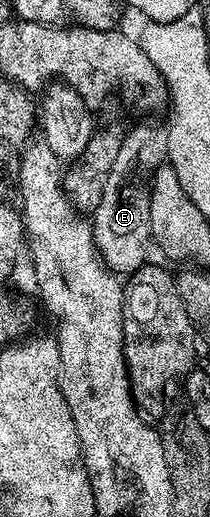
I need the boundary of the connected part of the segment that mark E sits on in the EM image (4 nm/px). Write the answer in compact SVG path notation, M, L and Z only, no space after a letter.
M146 119L143 125L134 126L130 134L127 132L122 138L120 143L120 151L116 155L116 160L112 163L112 172L108 175L108 180L104 183L104 195L100 195L100 203L92 210L92 224L94 227L94 246L98 248L98 255L102 258L106 268L115 275L129 275L138 270L141 265L147 264L148 258L146 257L152 253L152 242L150 240L150 232L152 231L152 223L150 222L150 186L148 182L155 171L157 171L161 165L167 160L166 152L168 151L168 129L165 124L157 125L156 122L150 121L154 119Z

